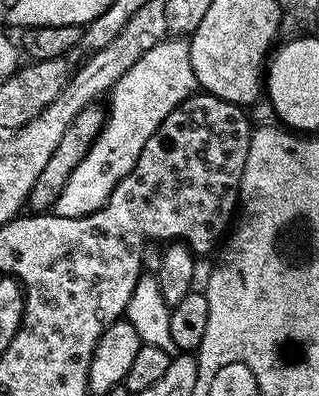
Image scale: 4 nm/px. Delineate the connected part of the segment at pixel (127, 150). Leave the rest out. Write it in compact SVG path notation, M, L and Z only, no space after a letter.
M167 38L152 46L126 74L120 78L109 93L108 115L102 133L92 142L88 154L72 170L64 190L56 198L54 216L89 217L90 212L103 211L112 190L136 166L144 142L156 134L160 122L172 114L176 105L195 95L198 80L194 77L190 61L190 42L186 38Z

